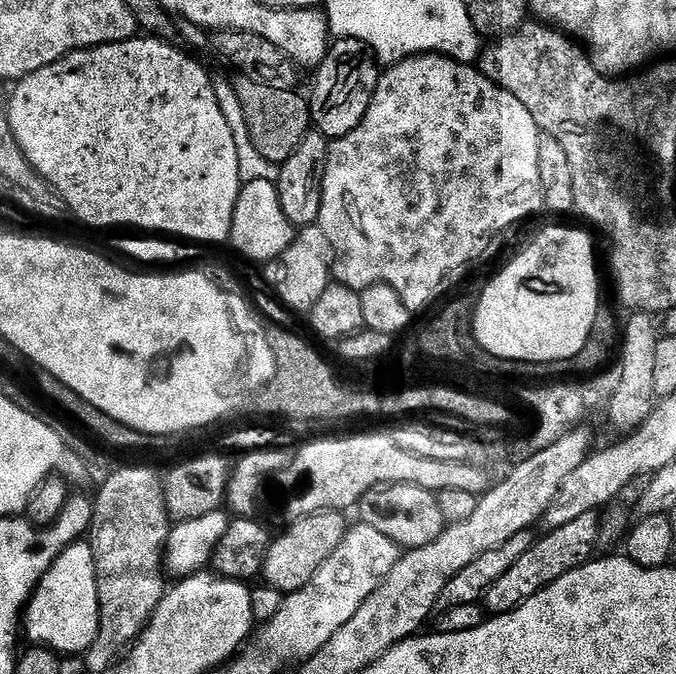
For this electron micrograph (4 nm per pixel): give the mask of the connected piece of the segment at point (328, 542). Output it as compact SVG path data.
M319 512L302 520L292 520L289 528L269 543L262 569L263 583L283 594L302 590L318 574L318 566L338 550L338 542L342 542L346 531L344 518L339 512Z

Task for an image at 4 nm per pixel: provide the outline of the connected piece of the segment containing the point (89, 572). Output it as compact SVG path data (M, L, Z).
M91 543L71 544L54 562L54 566L50 566L24 610L22 632L36 643L33 645L65 657L76 656L79 652L84 654L91 649L100 633L98 578Z

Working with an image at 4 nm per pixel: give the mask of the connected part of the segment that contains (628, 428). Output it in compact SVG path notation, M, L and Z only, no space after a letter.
M636 312L622 324L622 335L618 340L618 355L615 357L614 394L610 394L610 402L606 409L606 417L623 434L631 434L641 428L653 410L654 397L652 382L654 378L654 346L658 339L658 324L647 312Z

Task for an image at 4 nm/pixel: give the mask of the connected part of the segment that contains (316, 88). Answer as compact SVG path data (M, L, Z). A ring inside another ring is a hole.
M337 39L324 59L316 65L310 95L310 124L329 141L350 134L358 126L368 108L369 93L364 92L364 72L360 69L362 46L357 40Z

